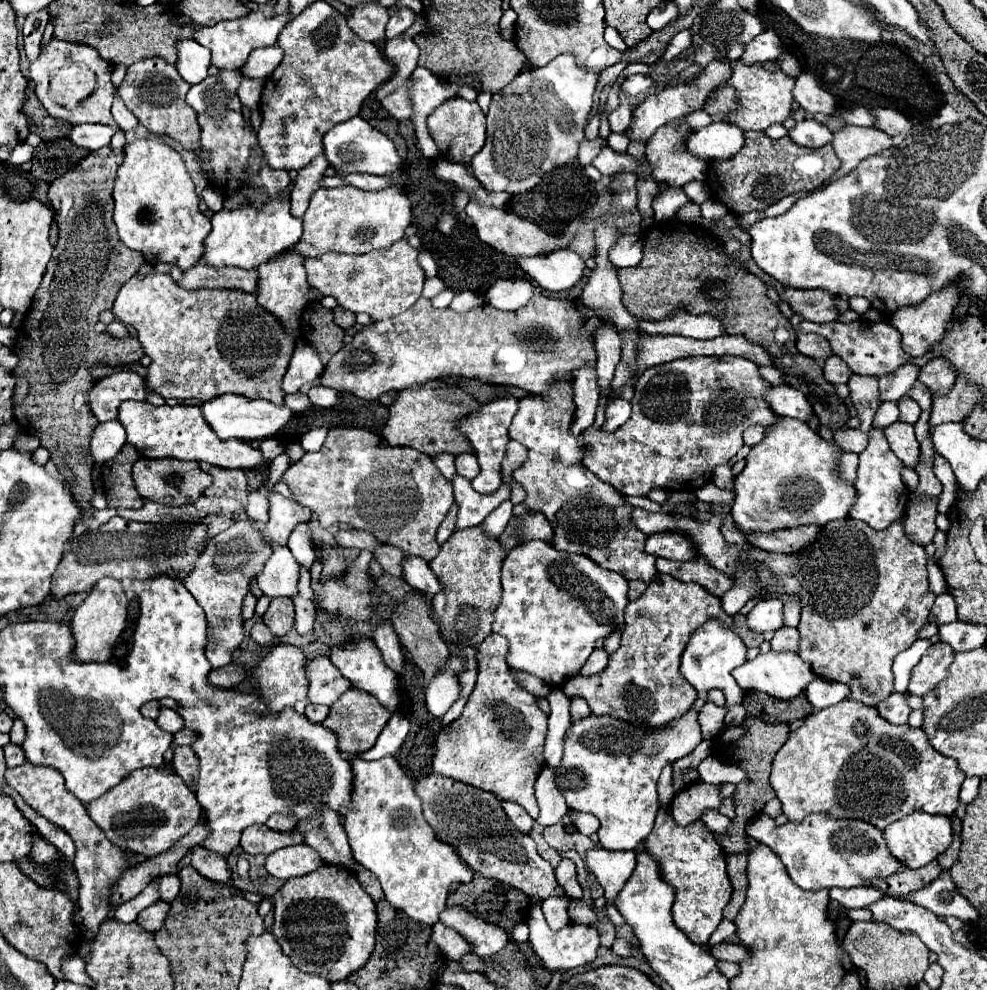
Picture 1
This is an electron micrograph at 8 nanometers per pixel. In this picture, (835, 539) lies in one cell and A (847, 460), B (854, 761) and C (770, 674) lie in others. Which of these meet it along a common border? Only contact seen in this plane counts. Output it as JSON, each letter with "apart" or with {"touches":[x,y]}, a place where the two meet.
{"A":"apart","B":{"touches":[861,702]},"C":{"touches":[808,664]}}

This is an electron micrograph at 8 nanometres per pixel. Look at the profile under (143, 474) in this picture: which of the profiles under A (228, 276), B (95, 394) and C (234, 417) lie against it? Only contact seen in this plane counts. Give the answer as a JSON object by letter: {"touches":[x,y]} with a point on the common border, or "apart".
{"A":"apart","B":"apart","C":"apart"}

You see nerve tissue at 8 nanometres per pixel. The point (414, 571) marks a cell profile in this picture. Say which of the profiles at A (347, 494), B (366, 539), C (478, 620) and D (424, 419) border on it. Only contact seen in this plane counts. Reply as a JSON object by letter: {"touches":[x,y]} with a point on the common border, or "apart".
{"A":{"touches":[418,557]},"B":"apart","C":{"touches":[438,580]},"D":"apart"}

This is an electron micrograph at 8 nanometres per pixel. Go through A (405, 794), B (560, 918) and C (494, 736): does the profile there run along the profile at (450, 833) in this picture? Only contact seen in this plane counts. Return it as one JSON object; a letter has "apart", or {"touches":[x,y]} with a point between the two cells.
{"A":{"touches":[435,832]},"B":{"touches":[552,895]},"C":{"touches":[468,784]}}

